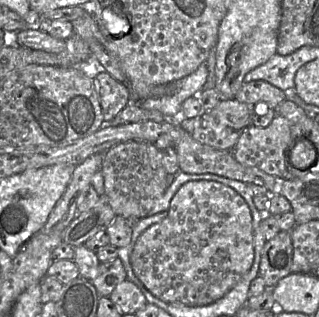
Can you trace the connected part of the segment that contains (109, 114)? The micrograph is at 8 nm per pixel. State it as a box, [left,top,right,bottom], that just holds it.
[97,72,131,123]

